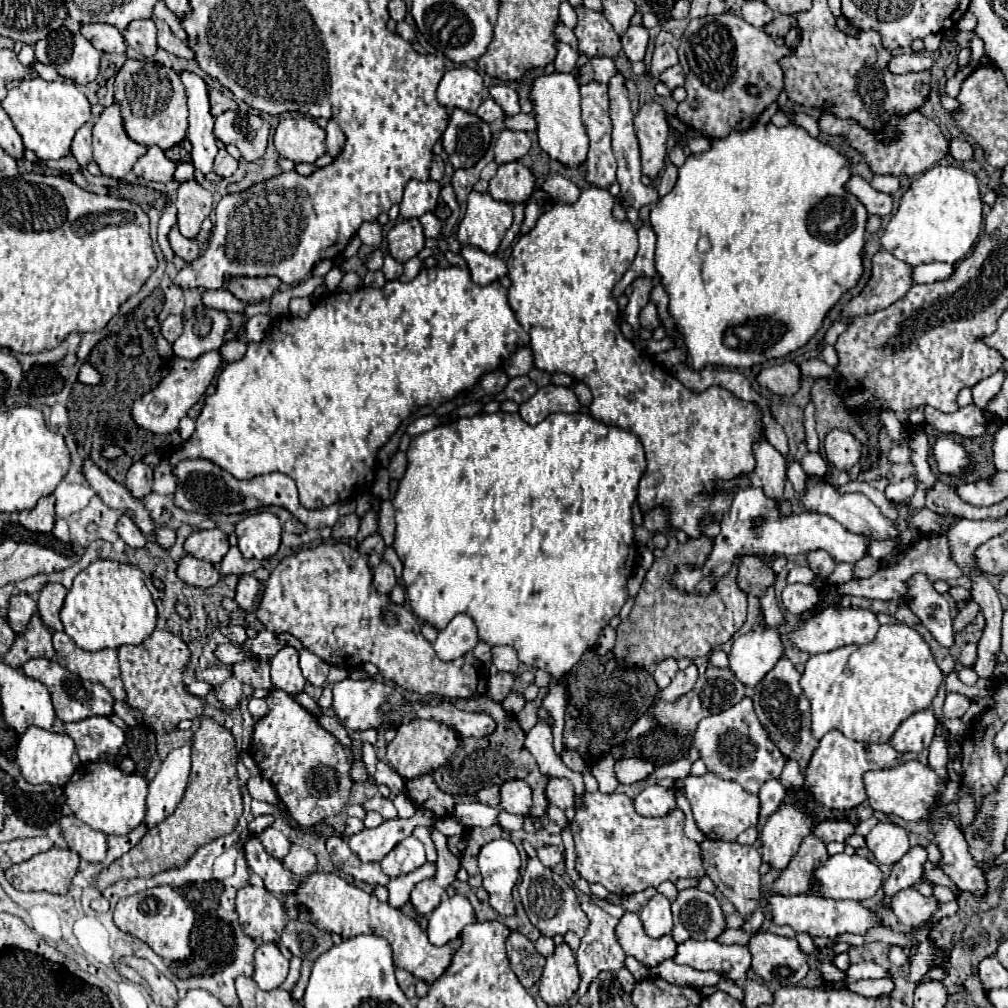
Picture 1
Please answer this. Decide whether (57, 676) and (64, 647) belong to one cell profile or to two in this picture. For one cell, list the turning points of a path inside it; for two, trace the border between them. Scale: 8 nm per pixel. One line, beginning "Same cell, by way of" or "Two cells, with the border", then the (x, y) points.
Two cells, with the border (54, 660), (61, 667), (65, 667), (71, 673), (78, 675), (82, 680), (103, 685), (111, 693), (114, 700)

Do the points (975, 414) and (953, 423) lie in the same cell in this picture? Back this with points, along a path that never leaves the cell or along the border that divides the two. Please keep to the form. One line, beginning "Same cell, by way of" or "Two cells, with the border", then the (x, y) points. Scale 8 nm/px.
Same cell, by way of (960, 422)

